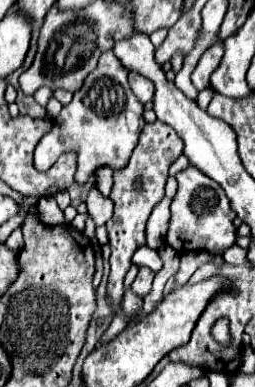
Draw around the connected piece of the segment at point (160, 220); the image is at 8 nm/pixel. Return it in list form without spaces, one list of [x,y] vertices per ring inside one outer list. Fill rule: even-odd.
[[[165,197],[151,213],[147,221],[147,247],[159,249],[165,243],[165,231],[169,229],[169,205],[171,199]]]

